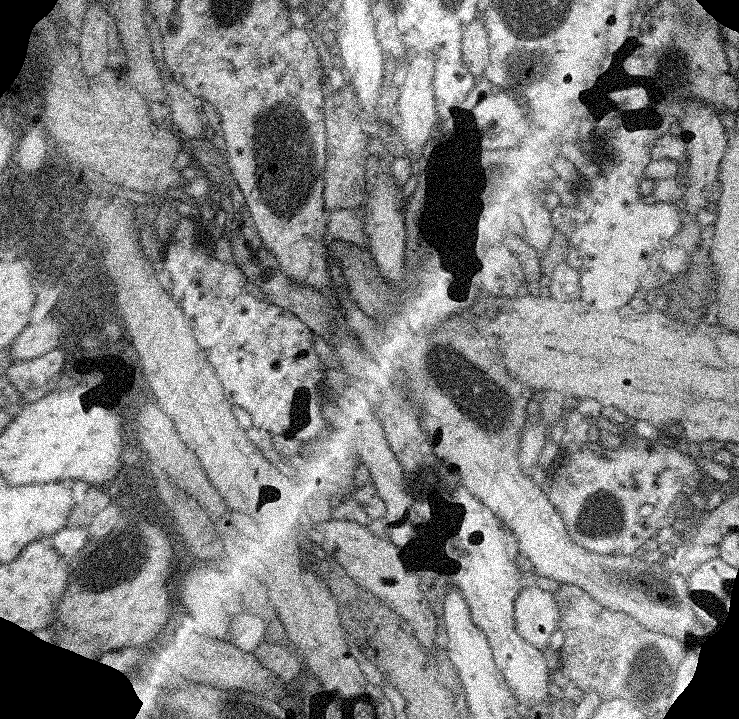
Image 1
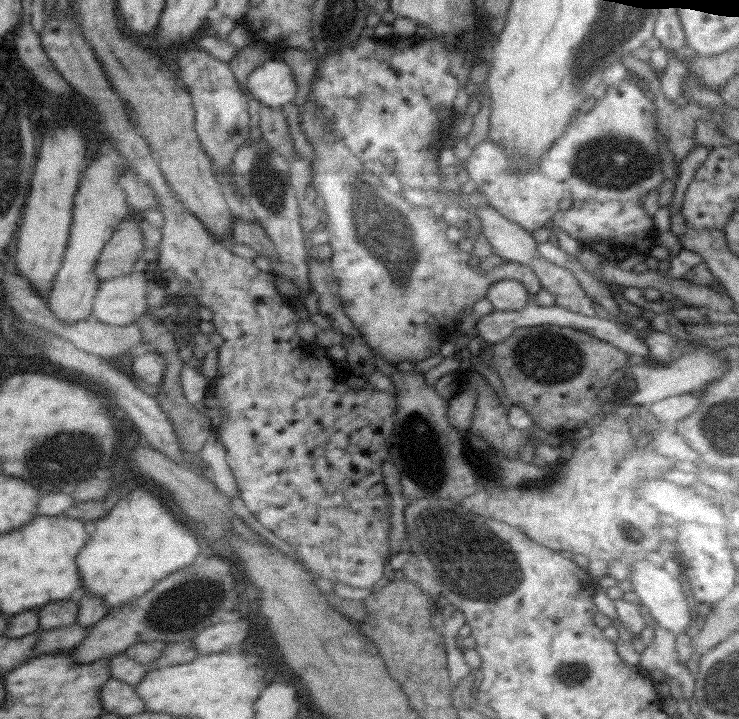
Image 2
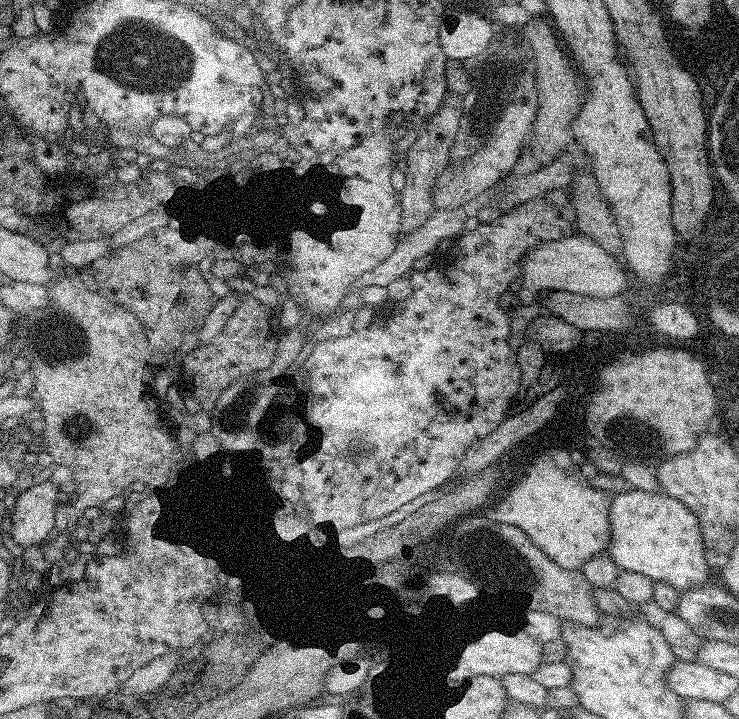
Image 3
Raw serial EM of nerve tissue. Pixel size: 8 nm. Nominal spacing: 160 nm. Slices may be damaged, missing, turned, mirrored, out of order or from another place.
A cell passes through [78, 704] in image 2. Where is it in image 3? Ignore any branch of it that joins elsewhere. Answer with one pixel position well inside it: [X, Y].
[616, 669]

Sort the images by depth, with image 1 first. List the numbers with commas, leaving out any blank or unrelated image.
1, 2, 3

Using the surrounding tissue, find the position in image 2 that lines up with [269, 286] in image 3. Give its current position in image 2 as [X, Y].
[456, 341]

